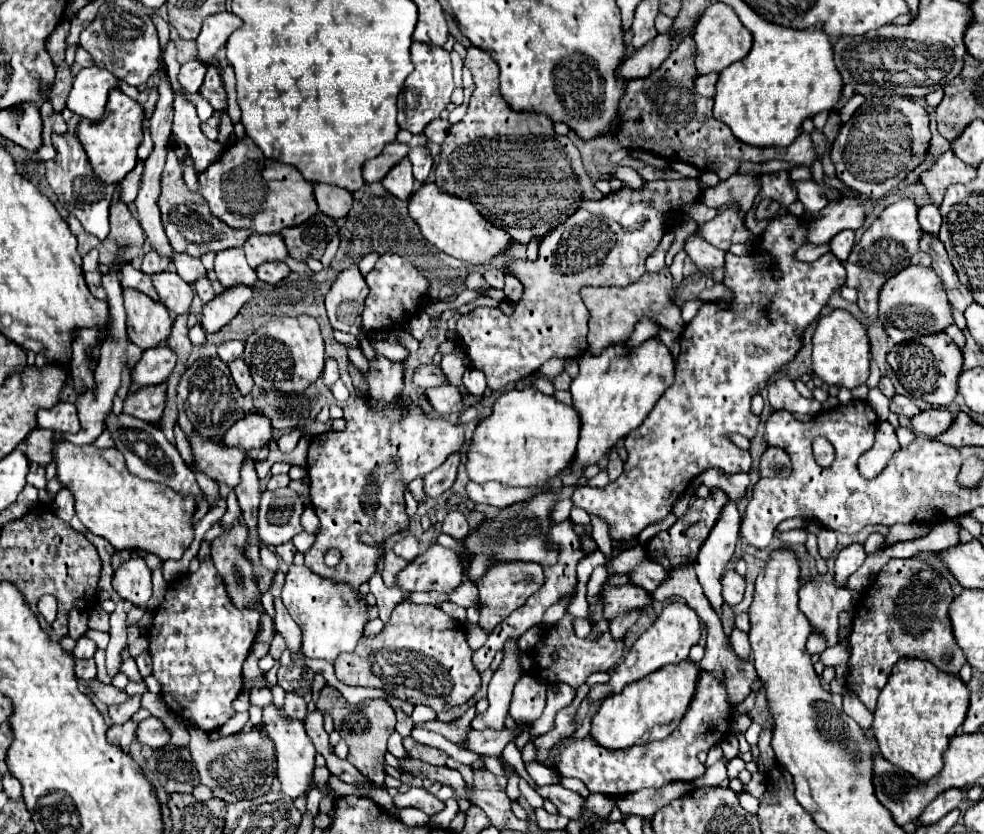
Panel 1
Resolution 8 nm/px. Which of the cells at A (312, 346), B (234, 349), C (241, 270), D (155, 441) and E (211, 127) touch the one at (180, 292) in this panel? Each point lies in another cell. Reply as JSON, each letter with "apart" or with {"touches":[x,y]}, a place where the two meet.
{"A":"apart","B":"apart","C":"apart","D":"apart","E":"apart"}

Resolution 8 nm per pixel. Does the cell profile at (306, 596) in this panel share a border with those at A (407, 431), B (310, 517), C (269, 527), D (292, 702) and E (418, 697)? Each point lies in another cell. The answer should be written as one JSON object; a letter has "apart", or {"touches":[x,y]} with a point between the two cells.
{"A":{"touches":[330,578]},"B":"apart","C":"apart","D":"apart","E":{"touches":[354,647]}}

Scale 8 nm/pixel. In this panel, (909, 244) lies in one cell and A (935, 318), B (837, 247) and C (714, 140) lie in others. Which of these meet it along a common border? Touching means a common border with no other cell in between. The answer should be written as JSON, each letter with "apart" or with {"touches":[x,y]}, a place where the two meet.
{"A":{"touches":[883,286]},"B":{"touches":[850,253]},"C":"apart"}

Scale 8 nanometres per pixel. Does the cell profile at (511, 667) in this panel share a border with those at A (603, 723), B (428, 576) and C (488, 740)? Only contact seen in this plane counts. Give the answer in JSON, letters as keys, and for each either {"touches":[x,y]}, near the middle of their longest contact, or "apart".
{"A":"apart","B":"apart","C":{"touches":[488,727]}}

